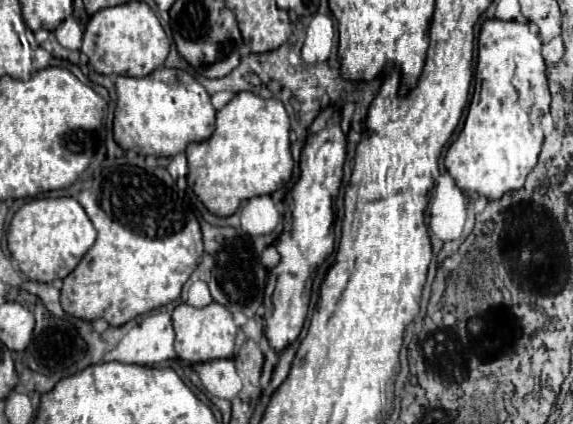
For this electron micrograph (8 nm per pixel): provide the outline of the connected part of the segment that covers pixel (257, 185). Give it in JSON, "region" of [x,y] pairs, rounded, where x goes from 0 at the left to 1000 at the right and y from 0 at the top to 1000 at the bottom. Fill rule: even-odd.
{"region":[[[422,215],[377,267],[377,304],[366,328],[328,337],[328,436],[366,502],[405,507],[422,474],[478,455],[496,441],[510,413],[506,366],[506,281],[485,233],[457,233]]]}

